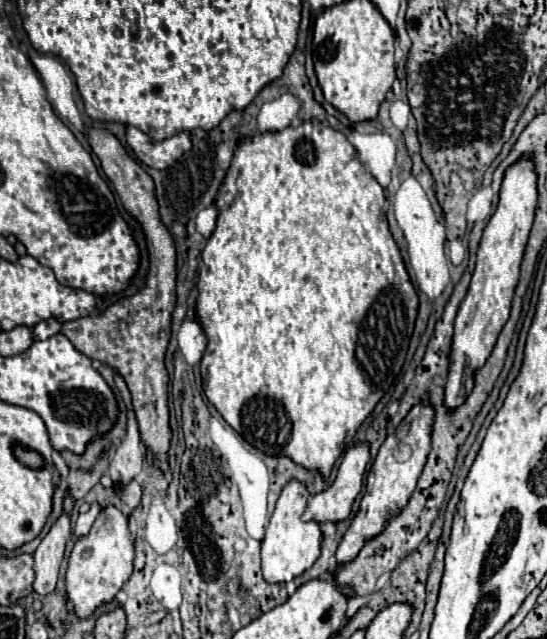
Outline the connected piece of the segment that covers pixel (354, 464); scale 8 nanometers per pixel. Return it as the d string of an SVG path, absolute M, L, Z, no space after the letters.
M357 443L349 447L339 465L333 485L309 499L305 519L327 523L343 521L349 517L355 497L361 493L363 475L371 461L369 443Z

